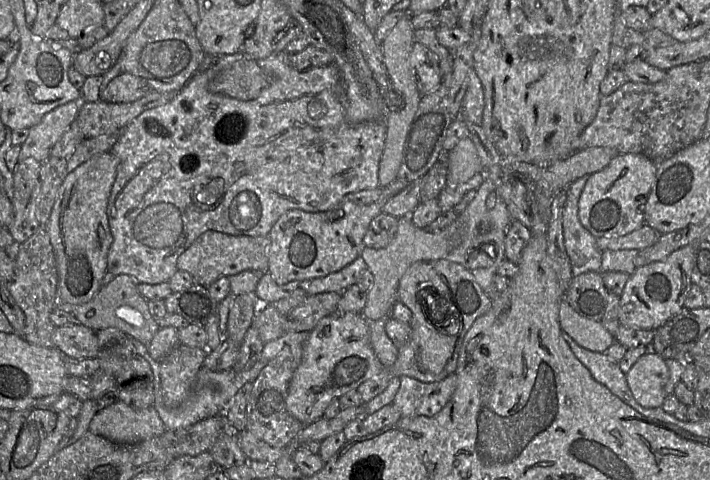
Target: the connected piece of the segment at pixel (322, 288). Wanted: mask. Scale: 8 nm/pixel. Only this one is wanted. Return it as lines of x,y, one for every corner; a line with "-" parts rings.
358,256
353,262
337,272
320,278
299,281
299,288
308,295
325,292
342,293
350,286
356,284
359,276
365,269
367,269
365,261
362,257

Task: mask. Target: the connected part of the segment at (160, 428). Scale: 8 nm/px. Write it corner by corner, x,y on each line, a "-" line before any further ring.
118,400
97,412
89,430
118,444
135,444
163,434
166,428
153,406
135,409

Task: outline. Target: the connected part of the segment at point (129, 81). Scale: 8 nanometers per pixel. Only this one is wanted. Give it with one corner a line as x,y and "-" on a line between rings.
122,73
111,80
100,100
108,103
131,103
154,91
145,79

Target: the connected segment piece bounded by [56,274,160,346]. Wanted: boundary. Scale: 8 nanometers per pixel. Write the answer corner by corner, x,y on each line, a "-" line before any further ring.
127,274
116,275
86,303
59,303
56,299
56,306
65,312
73,314
82,325
94,331
114,327
146,346
160,328
157,320
150,314
147,303
148,301
137,289
137,282

